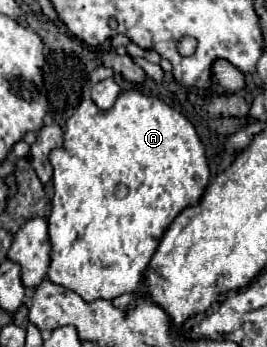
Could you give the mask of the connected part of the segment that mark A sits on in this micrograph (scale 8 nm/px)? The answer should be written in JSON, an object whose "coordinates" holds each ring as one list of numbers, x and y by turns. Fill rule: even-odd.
{"coordinates":[[127,91,117,97,117,103,109,111,101,111,95,107,89,95,83,95,79,105,75,107,73,115,65,123,65,143,63,147,51,151,49,161,53,165,53,199,51,199,51,215,49,215,49,239,51,239,51,267,49,267,49,281,63,285,77,295,81,295,85,301,95,301,95,299,115,299,123,293,137,293,143,289,145,273,149,267,149,261,167,231,167,227,173,223,173,219,187,207,197,205,205,193,205,187,209,183,209,165,205,159,205,147,195,133,195,127,175,109,165,105,161,99,147,97,139,91]]}

